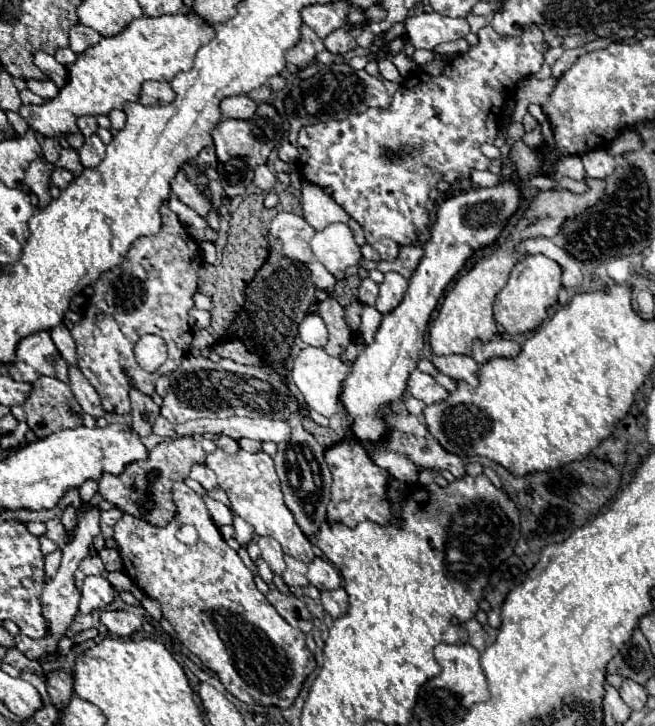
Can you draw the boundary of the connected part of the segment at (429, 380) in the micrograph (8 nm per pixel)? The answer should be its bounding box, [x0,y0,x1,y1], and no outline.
[407,370,449,404]

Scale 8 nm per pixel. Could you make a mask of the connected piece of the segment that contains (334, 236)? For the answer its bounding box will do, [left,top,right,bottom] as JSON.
[311,224,361,278]

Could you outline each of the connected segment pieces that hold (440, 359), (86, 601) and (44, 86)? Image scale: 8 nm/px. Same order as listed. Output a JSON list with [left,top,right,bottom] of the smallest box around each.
[[431,354,479,386],[79,576,115,614],[27,80,59,98]]

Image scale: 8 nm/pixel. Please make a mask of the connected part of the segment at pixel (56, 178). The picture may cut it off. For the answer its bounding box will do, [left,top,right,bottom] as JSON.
[51,168,73,190]

